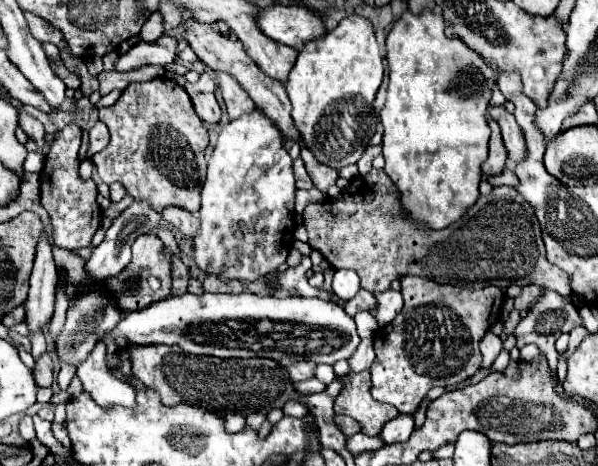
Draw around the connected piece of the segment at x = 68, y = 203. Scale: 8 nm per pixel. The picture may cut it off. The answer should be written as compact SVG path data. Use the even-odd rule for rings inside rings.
M72 123L56 131L54 141L50 143L50 151L46 155L44 169L40 173L40 197L42 197L42 207L48 211L50 223L54 227L54 235L52 235L54 245L68 251L90 247L90 241L102 221L102 209L97 201L96 183L92 179L82 179L78 173L78 167L80 167L78 147L80 147L78 125Z

